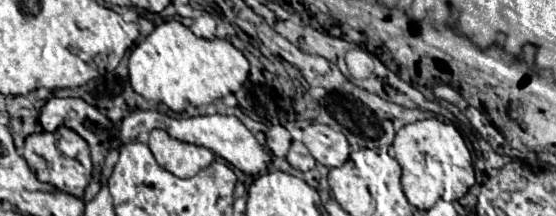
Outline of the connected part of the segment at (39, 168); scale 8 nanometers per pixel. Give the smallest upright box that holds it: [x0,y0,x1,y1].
[22,129,94,199]

